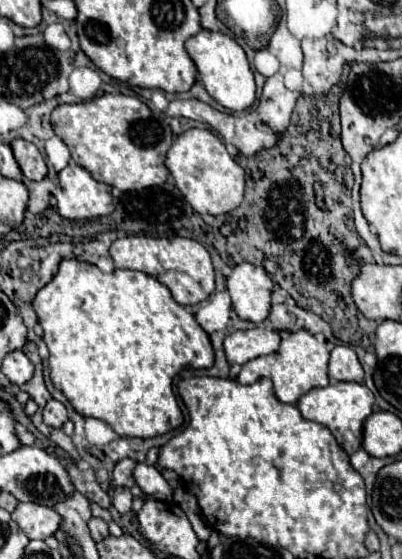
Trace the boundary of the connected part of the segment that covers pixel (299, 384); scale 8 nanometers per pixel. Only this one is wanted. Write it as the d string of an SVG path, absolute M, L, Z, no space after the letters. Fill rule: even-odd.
M297 329L295 333L289 333L287 339L281 341L279 351L245 363L241 373L237 375L237 381L243 385L249 385L249 383L255 383L259 377L267 377L267 373L269 373L277 399L283 403L295 405L299 401L299 397L305 395L309 389L329 385L327 361L329 361L329 351L307 329Z

